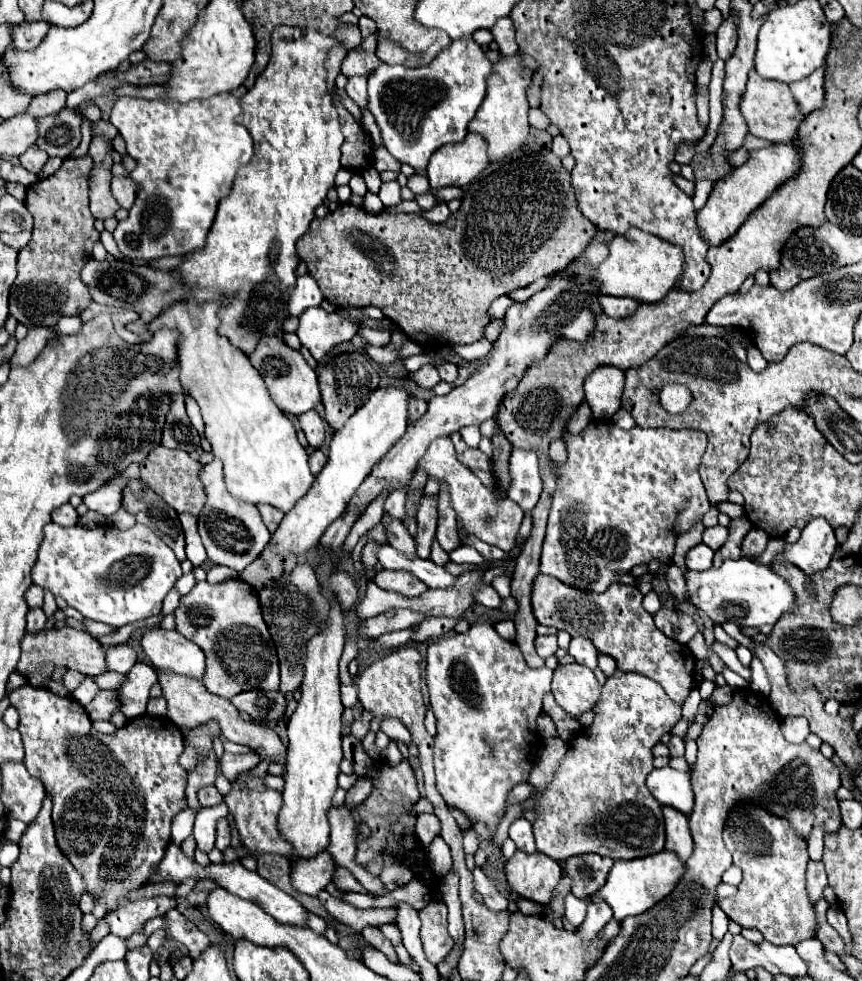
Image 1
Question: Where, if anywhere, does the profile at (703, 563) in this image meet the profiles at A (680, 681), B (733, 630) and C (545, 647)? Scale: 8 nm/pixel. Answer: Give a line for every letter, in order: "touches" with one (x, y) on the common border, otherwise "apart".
A: apart
B: apart
C: apart

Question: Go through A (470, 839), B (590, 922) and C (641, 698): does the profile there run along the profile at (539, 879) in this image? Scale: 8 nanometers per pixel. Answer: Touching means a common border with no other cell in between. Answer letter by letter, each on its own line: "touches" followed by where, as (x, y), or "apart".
A: apart
B: apart
C: touches (548, 855)

